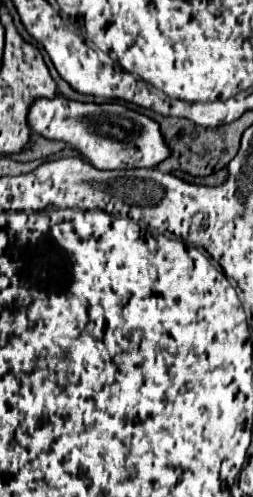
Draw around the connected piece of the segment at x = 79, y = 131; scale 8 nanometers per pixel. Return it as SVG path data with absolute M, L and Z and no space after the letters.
M58 96L56 100L36 100L30 108L28 120L36 134L70 144L98 170L156 168L172 154L160 126L152 118L122 104L82 104Z

